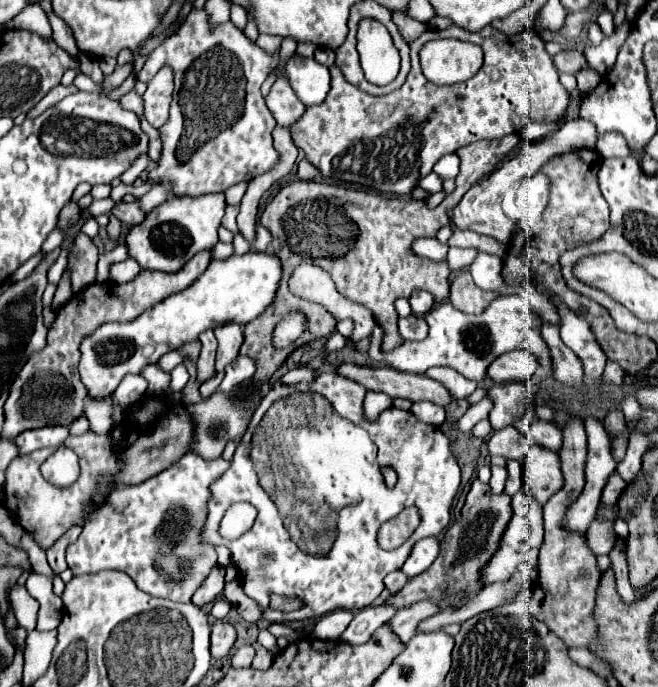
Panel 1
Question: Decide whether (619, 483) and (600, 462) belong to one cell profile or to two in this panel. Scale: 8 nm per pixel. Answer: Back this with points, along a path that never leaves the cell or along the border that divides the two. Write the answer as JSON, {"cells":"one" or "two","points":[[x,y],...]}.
{"cells":"two","points":[[599,507],[603,488],[605,488],[605,484],[607,483],[609,476],[611,476],[611,474],[614,474],[616,471]]}

